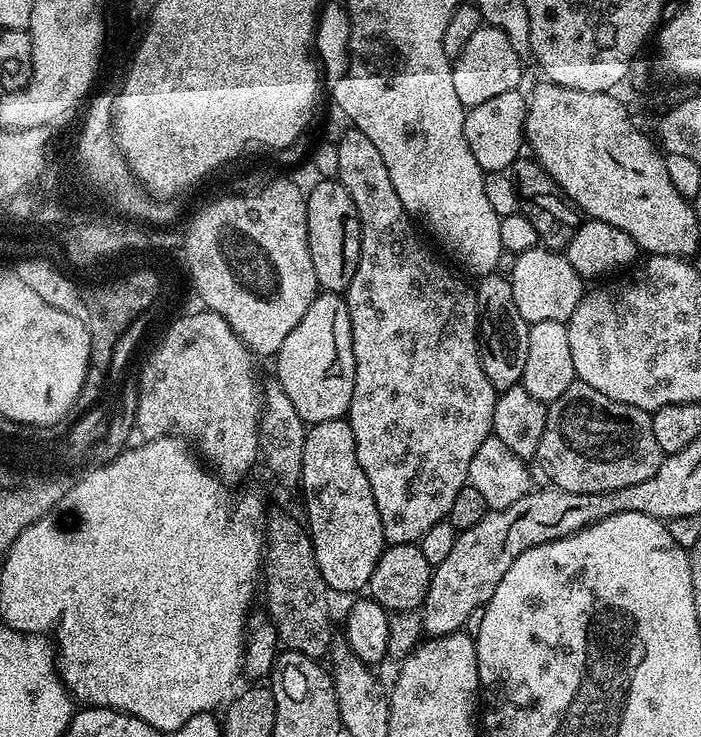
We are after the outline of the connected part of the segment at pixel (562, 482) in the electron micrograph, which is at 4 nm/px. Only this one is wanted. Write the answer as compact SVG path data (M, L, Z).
M572 384L562 398L547 405L546 430L530 461L530 475L540 488L594 494L646 482L658 470L662 453L654 439L651 415L598 394L594 386Z

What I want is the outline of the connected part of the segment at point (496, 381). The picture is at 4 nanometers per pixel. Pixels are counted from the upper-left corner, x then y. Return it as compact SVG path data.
M499 274L479 277L474 291L476 308L480 312L478 339L482 370L486 374L486 378L490 378L490 386L494 386L497 393L502 393L522 381L522 370L526 370L526 349L530 342L529 323L518 312L509 277Z

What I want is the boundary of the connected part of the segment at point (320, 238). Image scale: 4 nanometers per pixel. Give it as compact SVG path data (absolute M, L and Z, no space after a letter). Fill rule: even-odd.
M320 178L317 184L307 189L306 226L310 262L314 262L316 283L323 291L337 294L347 293L350 278L358 270L360 257L360 219L354 198L336 178Z

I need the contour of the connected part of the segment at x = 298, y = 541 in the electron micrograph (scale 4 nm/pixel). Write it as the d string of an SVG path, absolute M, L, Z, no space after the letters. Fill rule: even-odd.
M276 512L267 517L264 528L264 562L262 565L262 600L268 603L267 619L276 628L279 643L285 649L313 658L329 655L332 637L330 589L318 570L312 537L308 529L292 516ZM265 590L265 594L264 594Z

